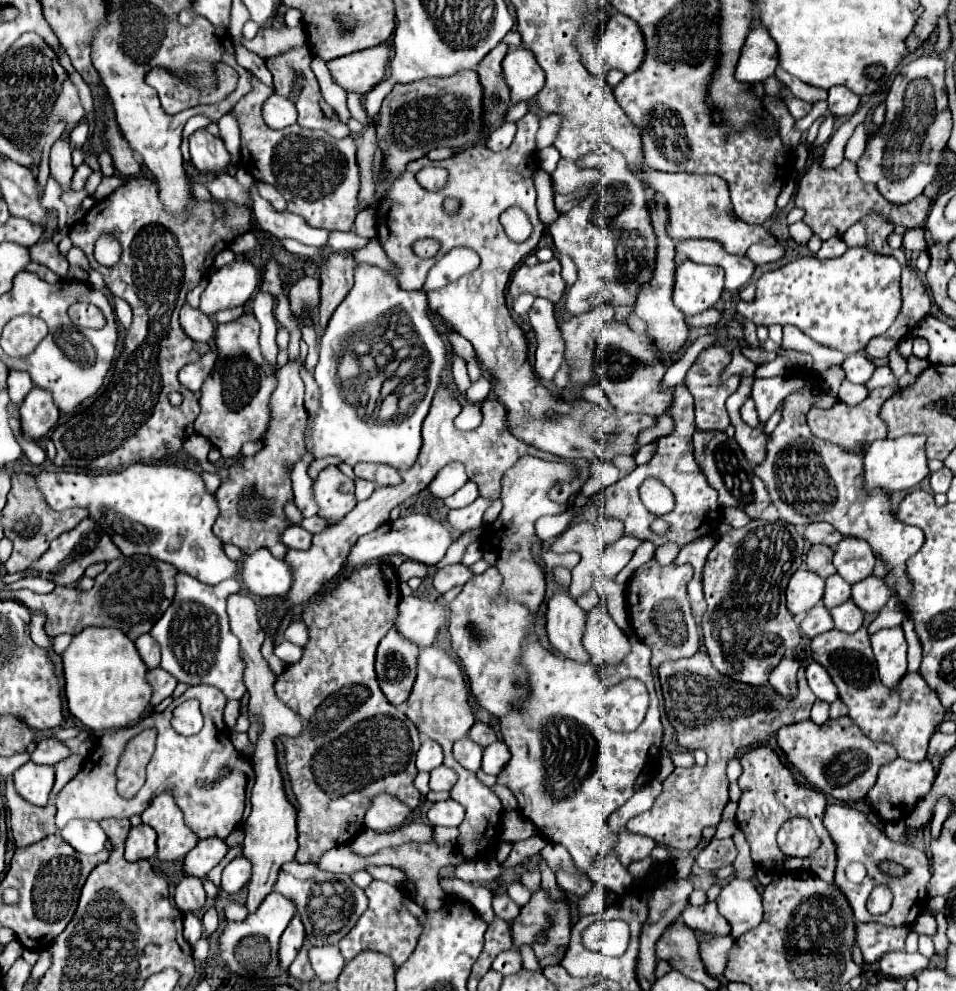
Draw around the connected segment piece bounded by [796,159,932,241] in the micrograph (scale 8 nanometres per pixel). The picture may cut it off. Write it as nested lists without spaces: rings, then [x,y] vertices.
[[[816,159],[808,167],[804,177],[800,179],[800,185],[798,185],[798,191],[796,191],[796,207],[806,211],[804,223],[822,241],[828,241],[830,237],[842,235],[850,225],[854,225],[856,221],[860,221],[862,217],[866,217],[868,213],[874,213],[874,211],[888,215],[894,225],[906,225],[908,229],[922,227],[924,219],[926,219],[926,215],[930,211],[930,203],[932,201],[926,195],[918,195],[916,199],[912,199],[906,205],[890,203],[888,199],[884,199],[878,193],[878,189],[874,185],[864,185],[860,181],[860,177],[856,173],[856,163],[852,163],[852,161],[842,161],[838,167],[826,169]]]

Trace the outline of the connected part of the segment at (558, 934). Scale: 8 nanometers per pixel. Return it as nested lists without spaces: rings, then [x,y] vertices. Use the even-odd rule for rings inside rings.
[[[544,889],[536,891],[528,905],[520,909],[520,915],[512,923],[514,947],[528,943],[532,945],[538,959],[554,953],[560,945],[568,945],[570,939],[570,905],[568,901],[554,903]],[[548,929],[546,945],[536,945],[536,933]]]

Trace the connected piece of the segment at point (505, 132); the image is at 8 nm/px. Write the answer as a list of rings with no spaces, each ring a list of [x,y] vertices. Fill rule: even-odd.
[[[504,123],[500,125],[490,137],[488,137],[488,147],[492,147],[492,151],[500,151],[500,149],[506,149],[512,141],[514,141],[514,135],[516,135],[516,125],[514,123]]]

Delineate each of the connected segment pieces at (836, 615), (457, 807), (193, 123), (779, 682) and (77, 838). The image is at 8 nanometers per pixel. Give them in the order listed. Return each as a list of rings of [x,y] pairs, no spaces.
[[[846,601],[844,605],[838,605],[836,609],[832,609],[830,613],[836,623],[836,629],[844,633],[856,633],[864,623],[864,613],[856,609],[854,601]]]
[[[452,799],[436,801],[432,809],[428,811],[428,821],[432,825],[444,825],[444,827],[458,827],[464,819],[464,807]]]
[[[196,115],[196,117],[188,119],[188,123],[186,123],[186,127],[184,127],[184,137],[188,139],[196,129],[200,129],[200,127],[204,127],[204,125],[208,125],[208,123],[210,123],[210,119],[204,117],[204,115]]]
[[[786,655],[770,673],[770,685],[784,697],[796,695],[796,673],[798,661],[792,655]]]
[[[72,819],[60,831],[60,835],[76,851],[80,851],[84,855],[94,855],[94,853],[102,851],[104,845],[106,845],[106,839],[108,839],[106,833],[102,831],[102,827],[96,821],[82,821],[82,819]]]

